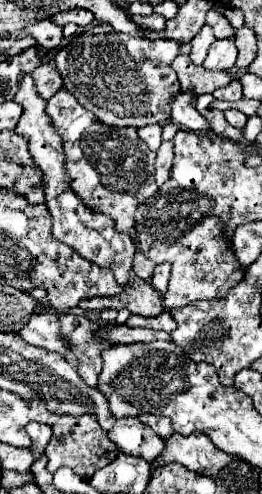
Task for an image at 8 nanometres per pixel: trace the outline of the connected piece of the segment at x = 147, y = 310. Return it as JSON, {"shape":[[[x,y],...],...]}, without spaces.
{"shape":[[[133,270],[129,276],[131,284],[125,286],[125,290],[113,298],[83,298],[79,300],[79,308],[83,310],[107,310],[107,308],[127,308],[131,314],[139,314],[139,316],[157,316],[163,312],[163,304],[161,304],[161,294],[147,284],[145,280],[141,280]]]}

